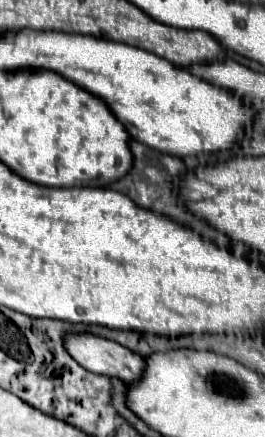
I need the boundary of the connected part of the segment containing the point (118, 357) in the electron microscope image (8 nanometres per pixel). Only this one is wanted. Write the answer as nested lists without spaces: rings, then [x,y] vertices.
[[[68,333],[64,339],[66,351],[88,371],[118,377],[126,385],[136,381],[144,371],[144,357],[118,345],[116,341],[92,333]]]

